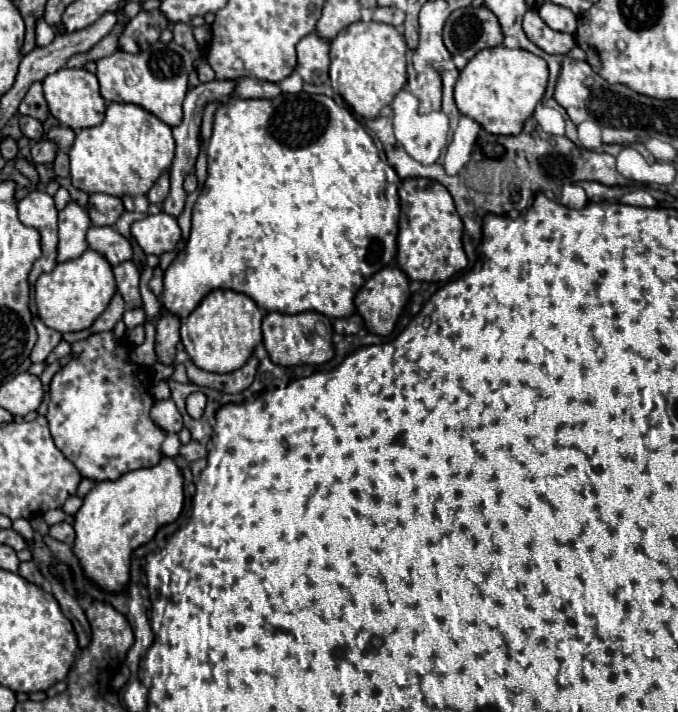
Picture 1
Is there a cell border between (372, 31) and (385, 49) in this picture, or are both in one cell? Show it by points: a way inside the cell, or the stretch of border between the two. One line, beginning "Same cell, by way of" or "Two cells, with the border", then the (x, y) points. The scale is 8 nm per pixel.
Same cell, by way of (378, 36)

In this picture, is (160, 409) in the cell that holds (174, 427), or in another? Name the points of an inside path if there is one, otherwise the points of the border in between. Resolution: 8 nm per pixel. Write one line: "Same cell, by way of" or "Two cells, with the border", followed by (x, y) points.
Same cell, by way of (173, 427)

